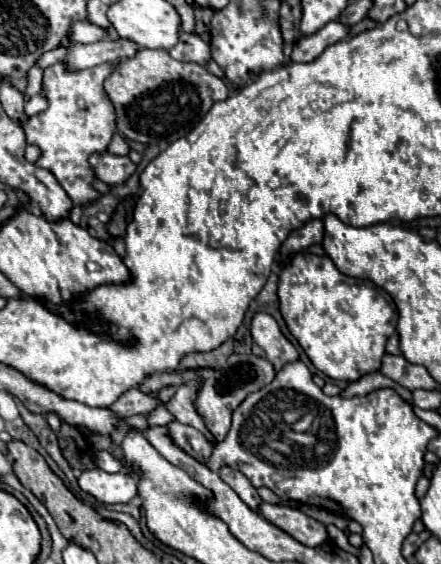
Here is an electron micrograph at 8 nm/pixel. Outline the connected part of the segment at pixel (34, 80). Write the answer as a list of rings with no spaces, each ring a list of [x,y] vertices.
[[[34,65],[34,67],[28,71],[28,87],[26,87],[26,91],[24,91],[26,101],[40,91],[40,81],[42,81],[42,67],[40,67],[40,65]]]

